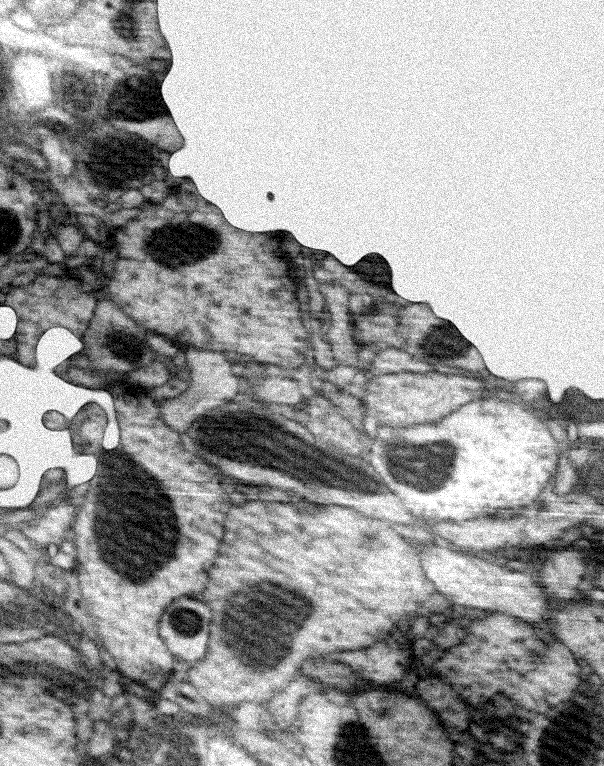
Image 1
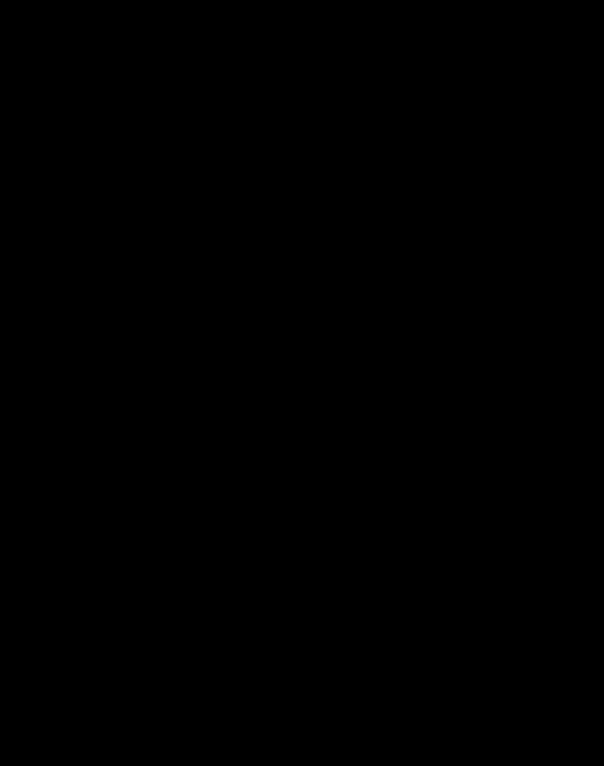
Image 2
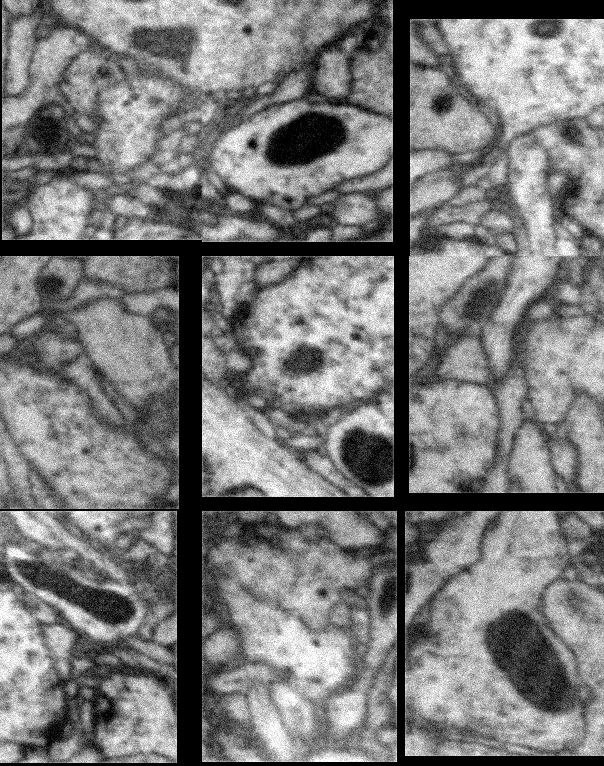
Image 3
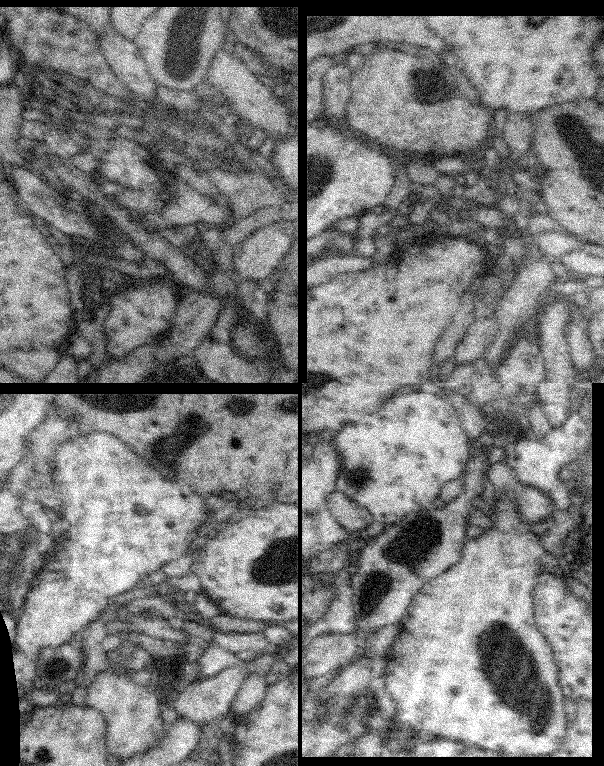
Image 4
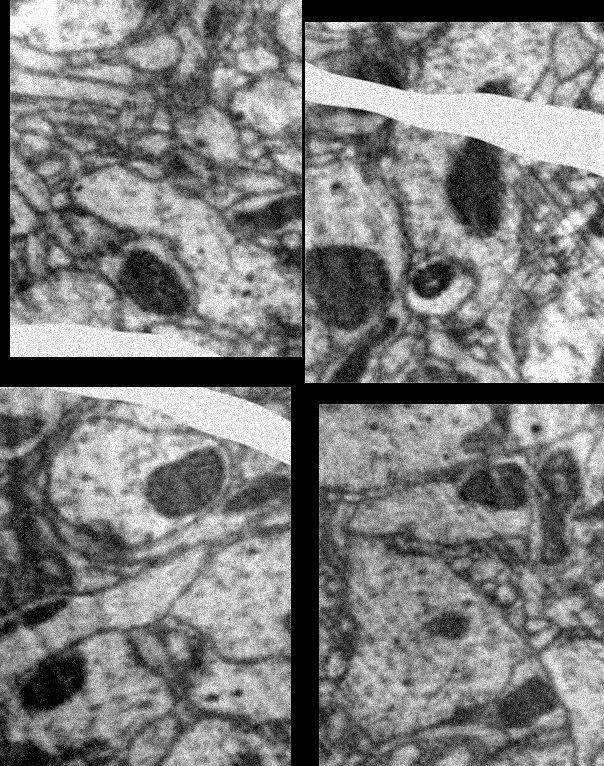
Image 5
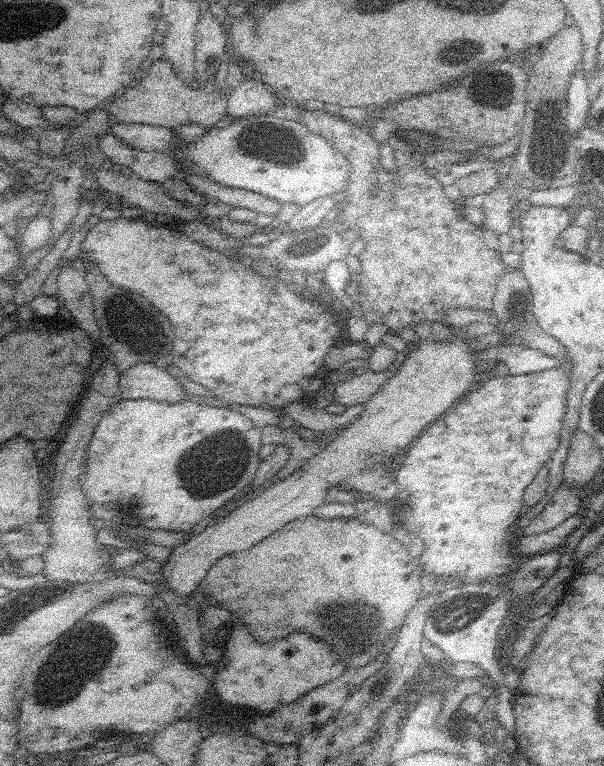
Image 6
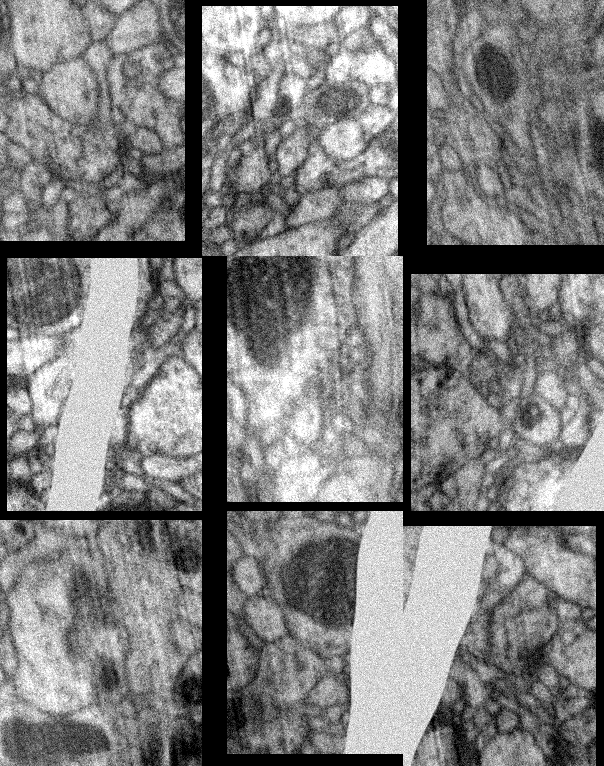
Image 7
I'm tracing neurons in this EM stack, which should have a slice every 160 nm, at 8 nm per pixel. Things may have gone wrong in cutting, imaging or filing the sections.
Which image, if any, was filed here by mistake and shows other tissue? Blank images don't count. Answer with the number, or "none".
7

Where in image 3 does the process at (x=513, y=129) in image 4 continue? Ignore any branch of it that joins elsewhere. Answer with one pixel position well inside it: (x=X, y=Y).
(x=534, y=269)

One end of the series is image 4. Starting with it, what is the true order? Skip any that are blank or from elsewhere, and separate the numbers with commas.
4, 3, 6, 5, 1

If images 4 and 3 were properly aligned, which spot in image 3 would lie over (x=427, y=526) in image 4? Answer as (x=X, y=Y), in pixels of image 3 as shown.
(x=440, y=524)

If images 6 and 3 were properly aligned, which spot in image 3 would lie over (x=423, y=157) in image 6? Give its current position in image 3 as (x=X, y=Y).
(x=181, y=141)

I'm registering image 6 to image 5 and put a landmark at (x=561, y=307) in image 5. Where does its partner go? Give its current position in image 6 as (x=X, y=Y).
(x=564, y=642)

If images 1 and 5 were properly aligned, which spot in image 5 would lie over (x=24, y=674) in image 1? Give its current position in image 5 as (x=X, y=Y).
(x=577, y=336)

